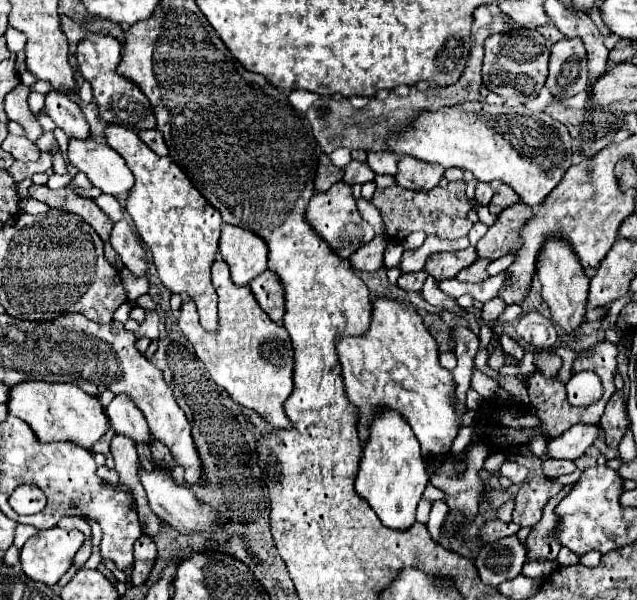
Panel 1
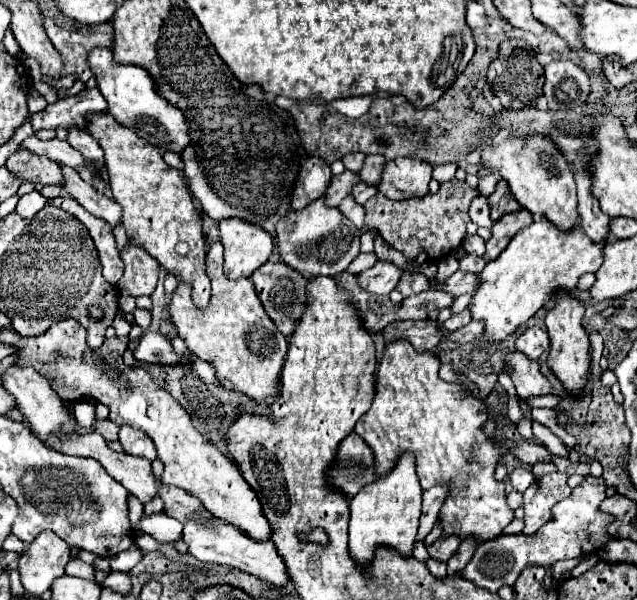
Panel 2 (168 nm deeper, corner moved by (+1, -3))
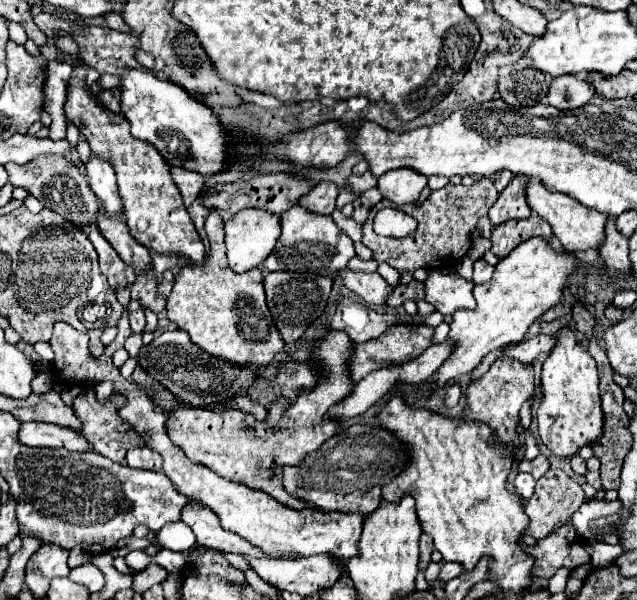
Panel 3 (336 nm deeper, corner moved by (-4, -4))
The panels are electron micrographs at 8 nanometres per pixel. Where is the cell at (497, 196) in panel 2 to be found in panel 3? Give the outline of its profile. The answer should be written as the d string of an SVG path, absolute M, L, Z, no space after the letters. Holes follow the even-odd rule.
M514 176L512 182L500 192L496 204L490 208L488 218L492 220L494 226L512 220L512 218L528 218L530 216L530 206L526 204L526 196L524 196L524 186L526 186L528 178L526 176Z

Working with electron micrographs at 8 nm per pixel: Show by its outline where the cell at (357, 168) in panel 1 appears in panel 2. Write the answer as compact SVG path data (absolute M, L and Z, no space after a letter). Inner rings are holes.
M353 171L333 175L331 183L327 187L327 193L325 193L325 205L327 207L337 207L349 195L349 191L355 183L359 183L359 175L353 173Z

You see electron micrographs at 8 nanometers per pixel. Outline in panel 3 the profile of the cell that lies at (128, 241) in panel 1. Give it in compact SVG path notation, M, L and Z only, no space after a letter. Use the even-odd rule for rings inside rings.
M148 268L148 274L138 274L134 284L130 286L132 300L138 300L144 308L150 308L152 312L162 312L166 306L166 300L158 294L158 278L154 274L154 268Z

